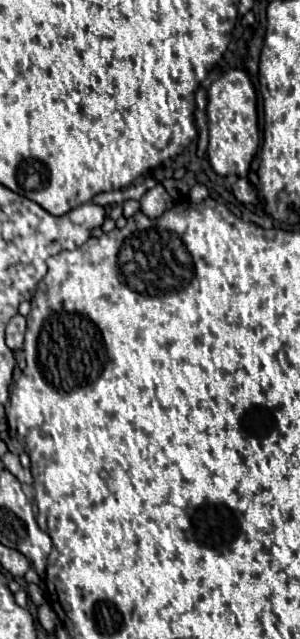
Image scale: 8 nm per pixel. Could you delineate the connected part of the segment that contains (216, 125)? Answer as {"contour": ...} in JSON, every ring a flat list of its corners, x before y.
{"contour":[[230,69,210,85,206,115,209,127,207,156,212,169,218,175,247,177,250,161,259,150,261,138,256,115,256,93,246,71]]}

